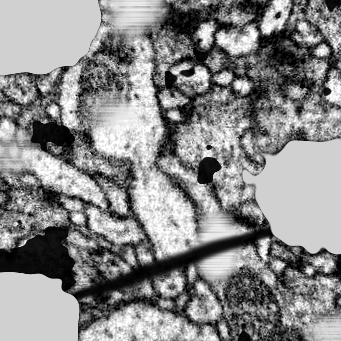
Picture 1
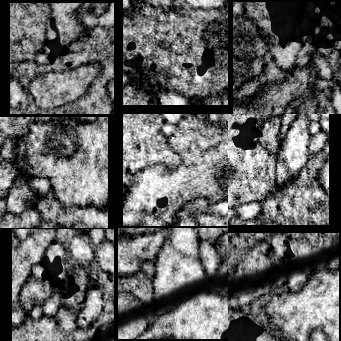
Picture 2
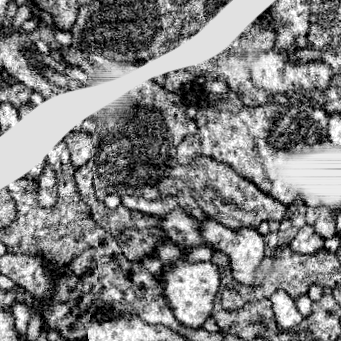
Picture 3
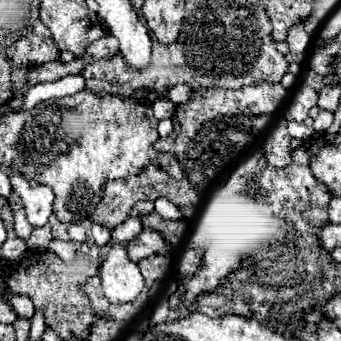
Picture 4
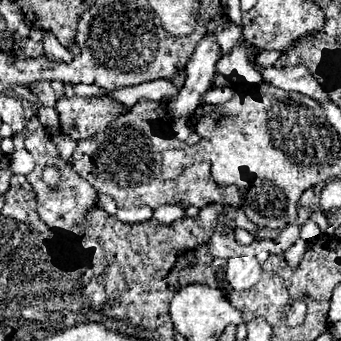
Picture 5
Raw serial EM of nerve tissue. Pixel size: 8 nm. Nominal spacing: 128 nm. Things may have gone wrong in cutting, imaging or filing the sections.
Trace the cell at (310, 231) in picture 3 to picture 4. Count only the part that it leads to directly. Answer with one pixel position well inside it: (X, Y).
(67, 252)

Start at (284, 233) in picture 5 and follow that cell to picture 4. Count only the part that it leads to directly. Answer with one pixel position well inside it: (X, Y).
(38, 202)

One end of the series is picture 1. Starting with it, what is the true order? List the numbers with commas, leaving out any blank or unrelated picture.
1, 2, 3, 4, 5

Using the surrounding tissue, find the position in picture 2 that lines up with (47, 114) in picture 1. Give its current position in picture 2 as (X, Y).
(297, 108)

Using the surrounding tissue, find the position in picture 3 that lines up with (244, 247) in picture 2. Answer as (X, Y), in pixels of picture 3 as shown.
(106, 227)

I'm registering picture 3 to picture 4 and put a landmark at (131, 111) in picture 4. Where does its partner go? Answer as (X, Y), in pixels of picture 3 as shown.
(231, 102)

